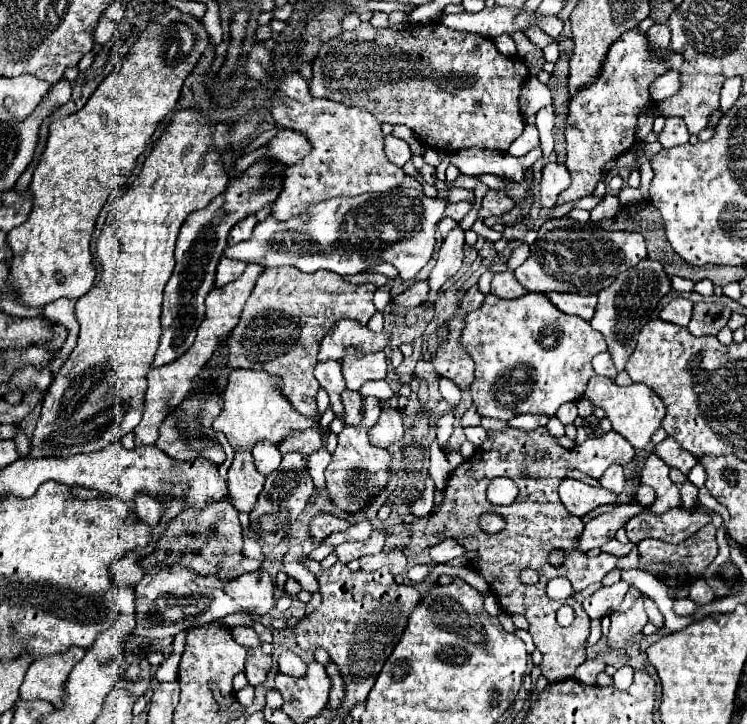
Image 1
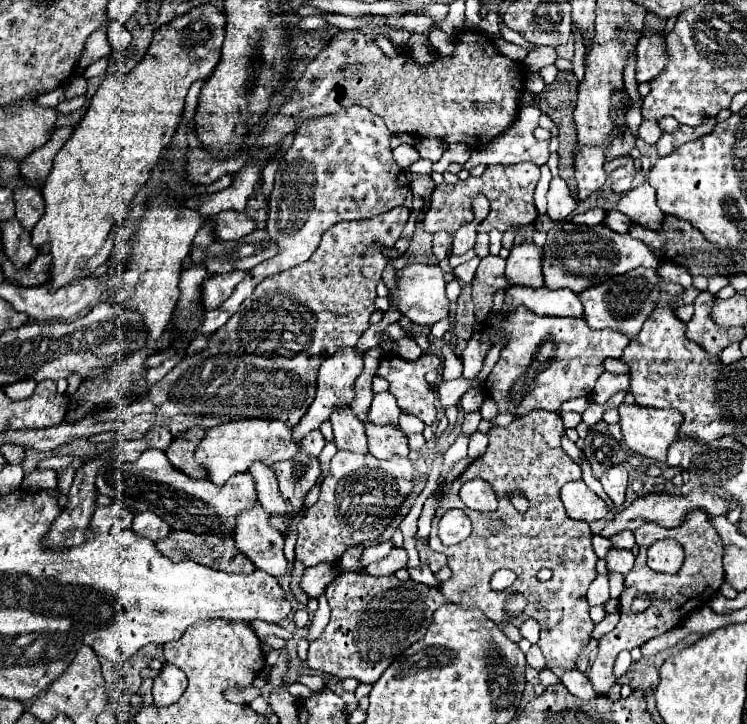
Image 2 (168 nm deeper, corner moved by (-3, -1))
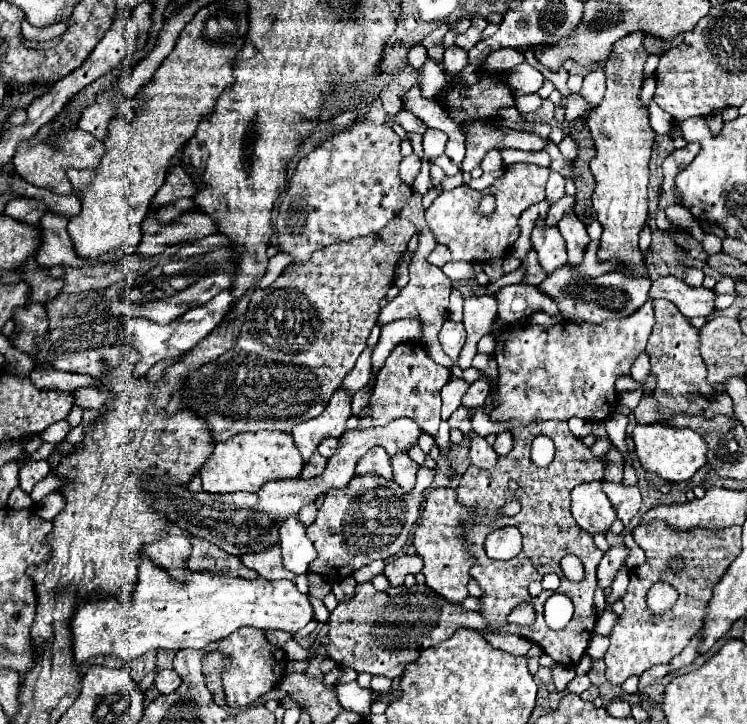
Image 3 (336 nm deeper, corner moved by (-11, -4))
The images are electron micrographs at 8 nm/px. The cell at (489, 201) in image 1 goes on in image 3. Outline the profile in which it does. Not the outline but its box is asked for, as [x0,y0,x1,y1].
[426,162,550,262]

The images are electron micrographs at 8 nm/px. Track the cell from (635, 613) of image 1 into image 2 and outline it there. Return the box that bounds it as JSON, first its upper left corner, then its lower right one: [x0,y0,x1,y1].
[588,511,724,695]

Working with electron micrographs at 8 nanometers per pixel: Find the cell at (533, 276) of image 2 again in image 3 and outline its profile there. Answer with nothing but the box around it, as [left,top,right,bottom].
[532,228,568,274]

